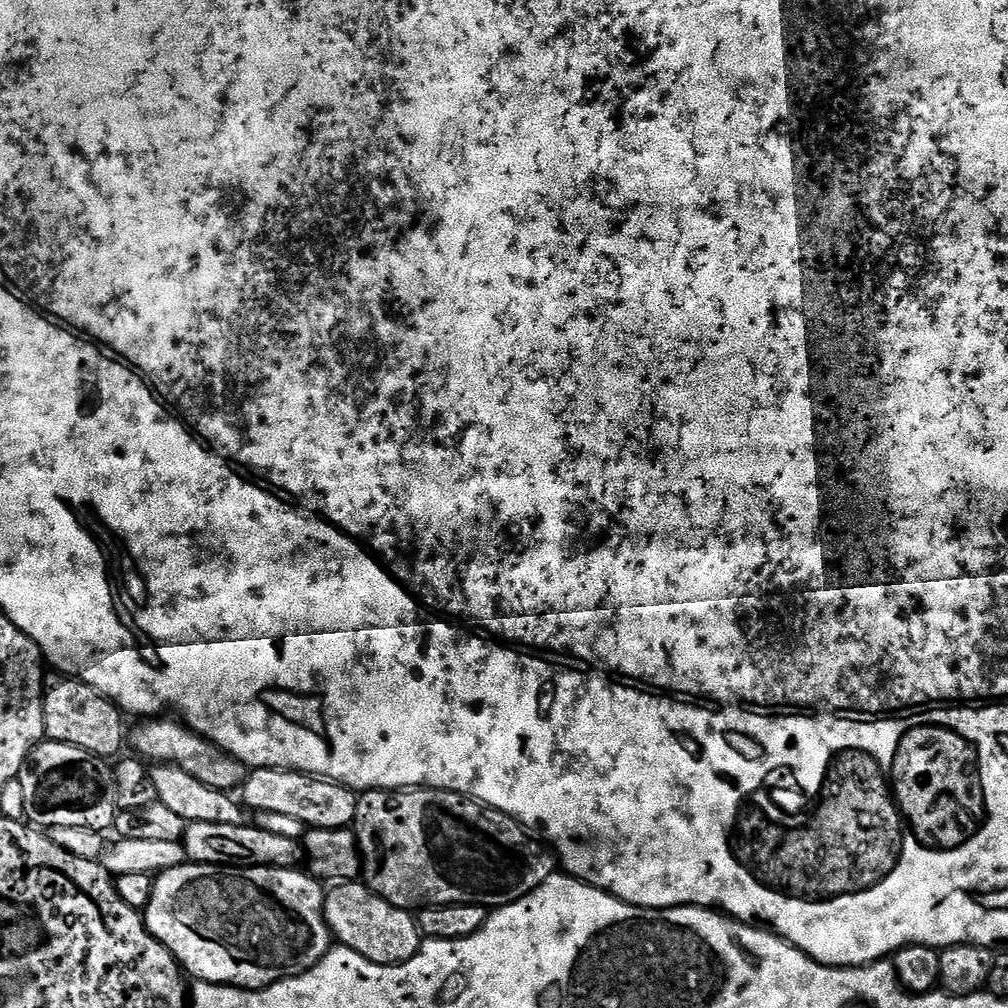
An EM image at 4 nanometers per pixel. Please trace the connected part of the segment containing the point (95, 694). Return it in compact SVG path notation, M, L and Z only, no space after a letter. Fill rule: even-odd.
M56 678L44 689L44 735L59 744L78 746L95 756L116 758L126 748L125 713L98 690L81 680ZM120 752L120 753L119 753Z

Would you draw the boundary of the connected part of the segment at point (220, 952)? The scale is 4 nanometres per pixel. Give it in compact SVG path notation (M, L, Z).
M185 862L159 873L155 877L149 902L142 909L142 915L144 925L148 927L148 933L154 938L158 938L158 942L162 942L162 946L166 946L166 950L170 950L170 954L174 954L174 958L180 963L181 969L193 981L206 984L226 984L229 988L259 990L269 988L269 986L277 984L280 980L301 976L306 970L313 968L328 953L329 948L333 947L334 937L324 917L325 895L326 888L321 881L307 871L297 870L296 868L253 868L251 866L233 866L231 864L194 864Z

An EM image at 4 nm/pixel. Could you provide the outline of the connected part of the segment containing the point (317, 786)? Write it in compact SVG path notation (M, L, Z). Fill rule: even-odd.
M258 768L249 771L242 789L243 803L253 813L269 812L298 818L308 828L346 828L356 819L357 793L345 784L310 776L307 772L289 772L286 768Z

